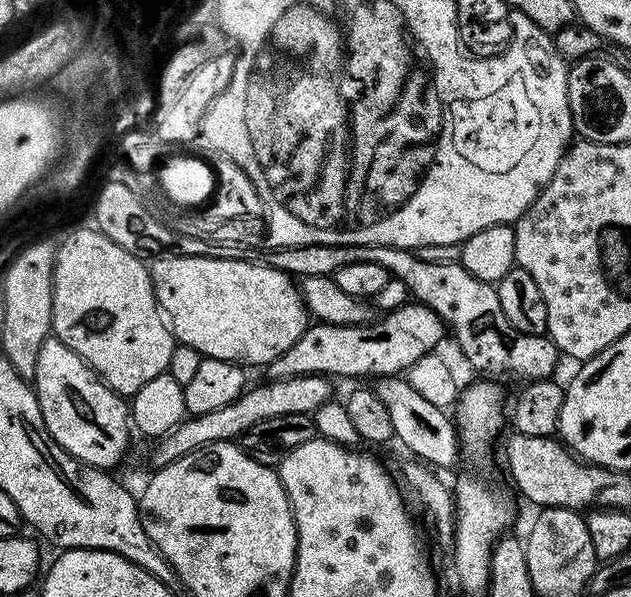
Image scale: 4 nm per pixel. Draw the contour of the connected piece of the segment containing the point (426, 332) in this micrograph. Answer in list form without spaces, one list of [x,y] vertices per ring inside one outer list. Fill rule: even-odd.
[[[408,301],[404,307],[380,314],[378,317],[379,320],[376,318],[374,321],[353,325],[312,322],[292,347],[285,349],[285,353],[281,353],[281,357],[277,357],[272,363],[266,364],[266,378],[273,380],[292,379],[298,375],[340,375],[343,379],[367,379],[372,375],[370,379],[376,381],[383,376],[402,376],[419,358],[434,352],[443,335],[445,339],[445,324],[442,317],[433,313],[433,309],[429,309],[423,303]]]

